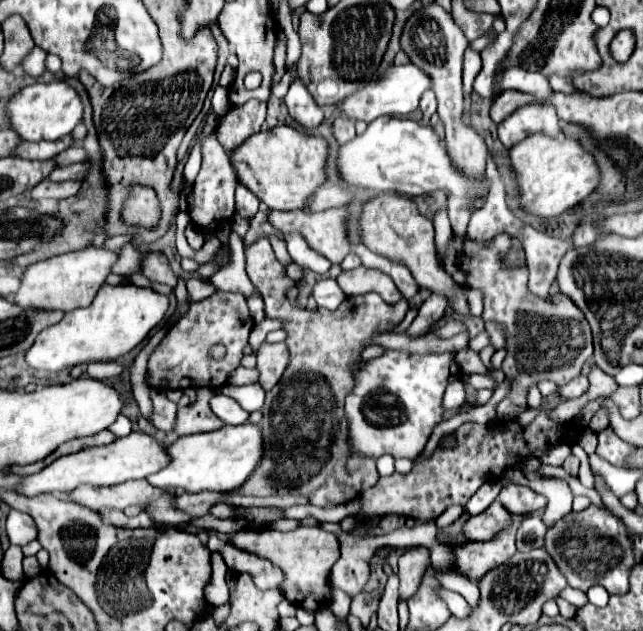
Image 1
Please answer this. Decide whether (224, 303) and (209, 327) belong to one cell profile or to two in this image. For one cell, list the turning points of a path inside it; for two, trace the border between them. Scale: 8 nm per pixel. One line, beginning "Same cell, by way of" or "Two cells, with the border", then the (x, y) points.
Same cell, by way of (227, 320)

